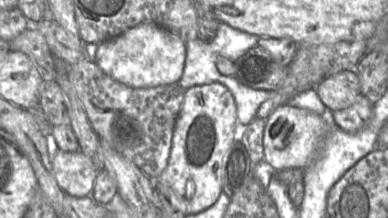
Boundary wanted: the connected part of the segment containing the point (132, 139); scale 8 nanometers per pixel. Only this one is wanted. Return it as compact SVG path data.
M86 57L69 66L68 78L98 137L155 181L168 164L172 135L186 89L178 82L132 88L108 76Z

